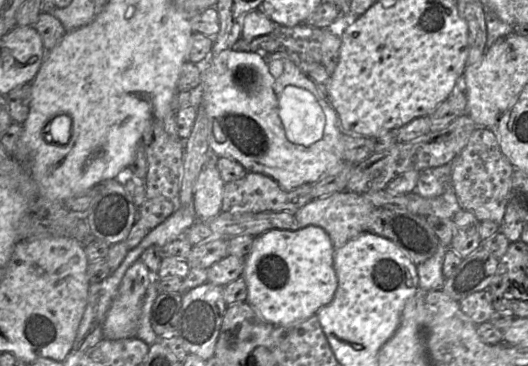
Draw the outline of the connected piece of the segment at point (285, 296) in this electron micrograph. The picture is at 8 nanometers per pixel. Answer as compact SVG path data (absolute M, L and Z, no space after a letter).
M310 225L299 230L273 229L256 236L252 250L245 258L242 276L248 287L247 302L263 320L274 326L290 326L316 315L333 300L337 290L334 252L328 233L319 226Z

